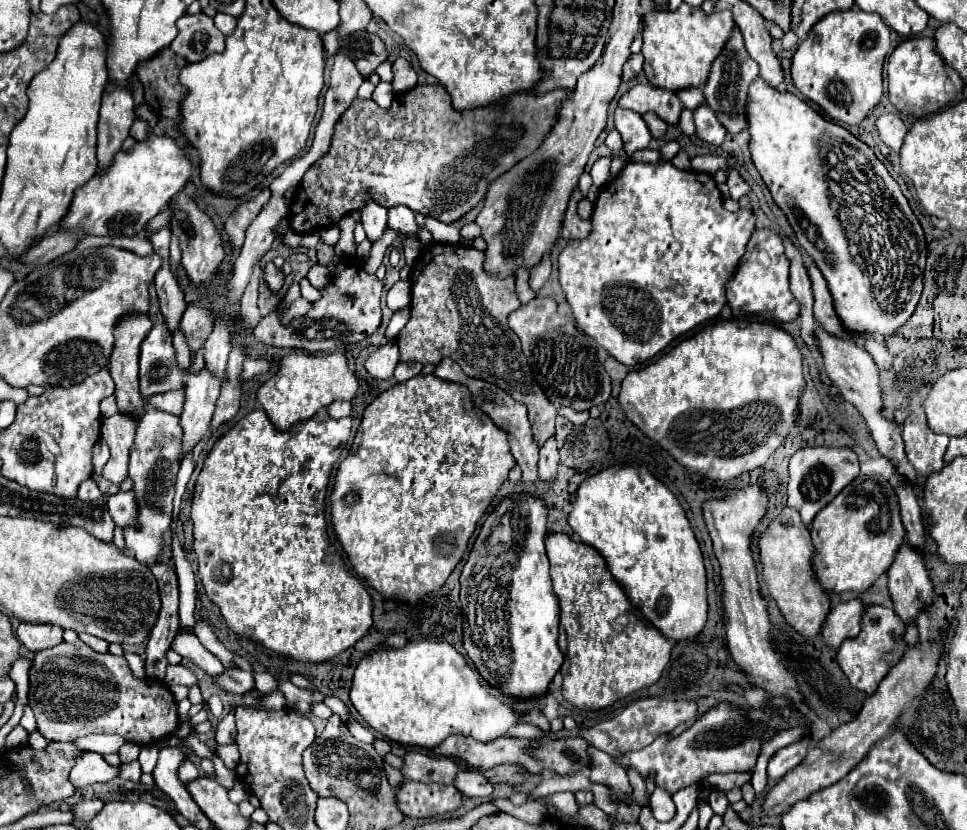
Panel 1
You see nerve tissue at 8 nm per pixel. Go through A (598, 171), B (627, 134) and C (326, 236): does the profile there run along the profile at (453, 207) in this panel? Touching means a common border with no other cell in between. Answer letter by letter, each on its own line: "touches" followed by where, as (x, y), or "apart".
A: apart
B: apart
C: touches (328, 226)

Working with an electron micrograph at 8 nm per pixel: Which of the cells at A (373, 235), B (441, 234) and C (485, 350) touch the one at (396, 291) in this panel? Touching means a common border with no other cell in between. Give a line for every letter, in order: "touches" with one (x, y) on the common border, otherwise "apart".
A: apart
B: apart
C: touches (410, 293)

